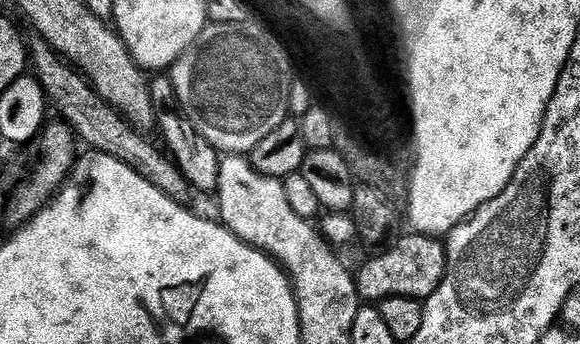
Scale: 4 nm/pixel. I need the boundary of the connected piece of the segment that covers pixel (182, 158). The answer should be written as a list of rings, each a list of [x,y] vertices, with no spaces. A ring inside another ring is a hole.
[[[154,75],[148,81],[150,87],[150,98],[154,104],[154,119],[157,128],[162,128],[162,137],[166,140],[165,148],[178,169],[186,176],[186,181],[190,184],[191,190],[202,193],[213,194],[218,188],[220,179],[220,163],[222,157],[220,151],[204,135],[200,135],[197,127],[190,122],[182,104],[178,102],[176,87],[173,76]]]

